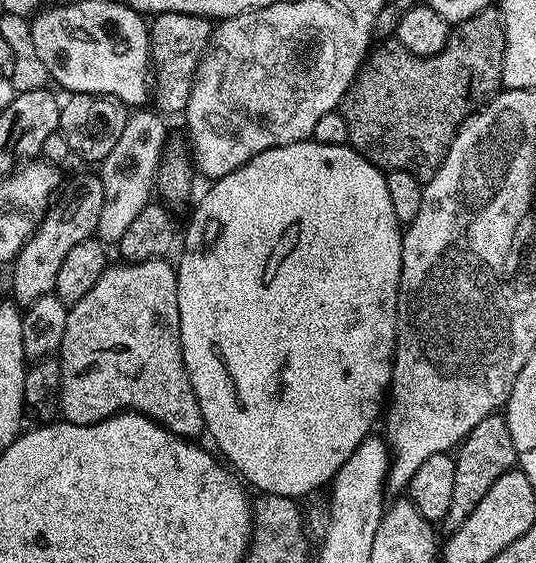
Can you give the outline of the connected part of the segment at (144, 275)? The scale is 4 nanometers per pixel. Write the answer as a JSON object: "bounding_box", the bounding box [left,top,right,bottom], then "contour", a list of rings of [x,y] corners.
{"bounding_box":[58,258,205,440],"contour":[[[168,258],[145,262],[121,261],[98,276],[98,284],[70,307],[66,332],[58,351],[60,363],[60,414],[63,421],[94,424],[121,412],[145,414],[165,430],[185,440],[205,433],[202,412],[184,367],[180,347],[180,313],[176,266]]]}

